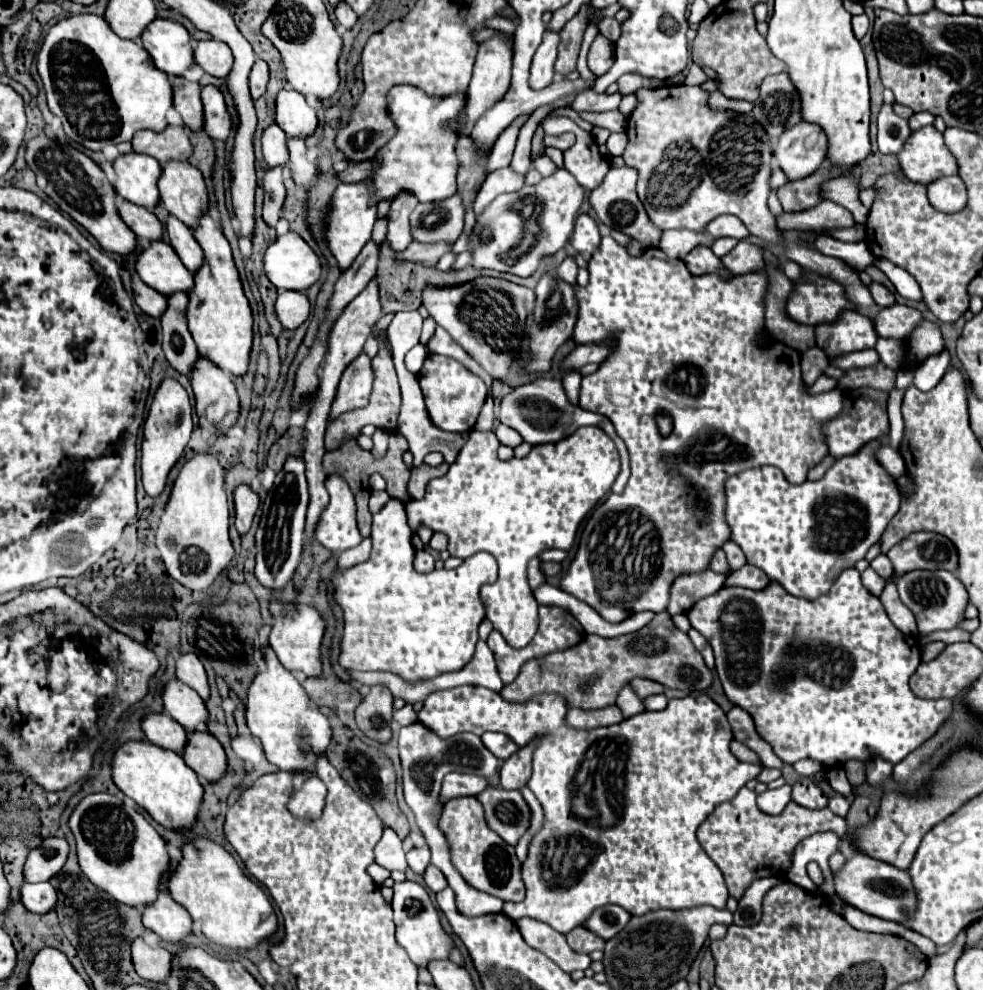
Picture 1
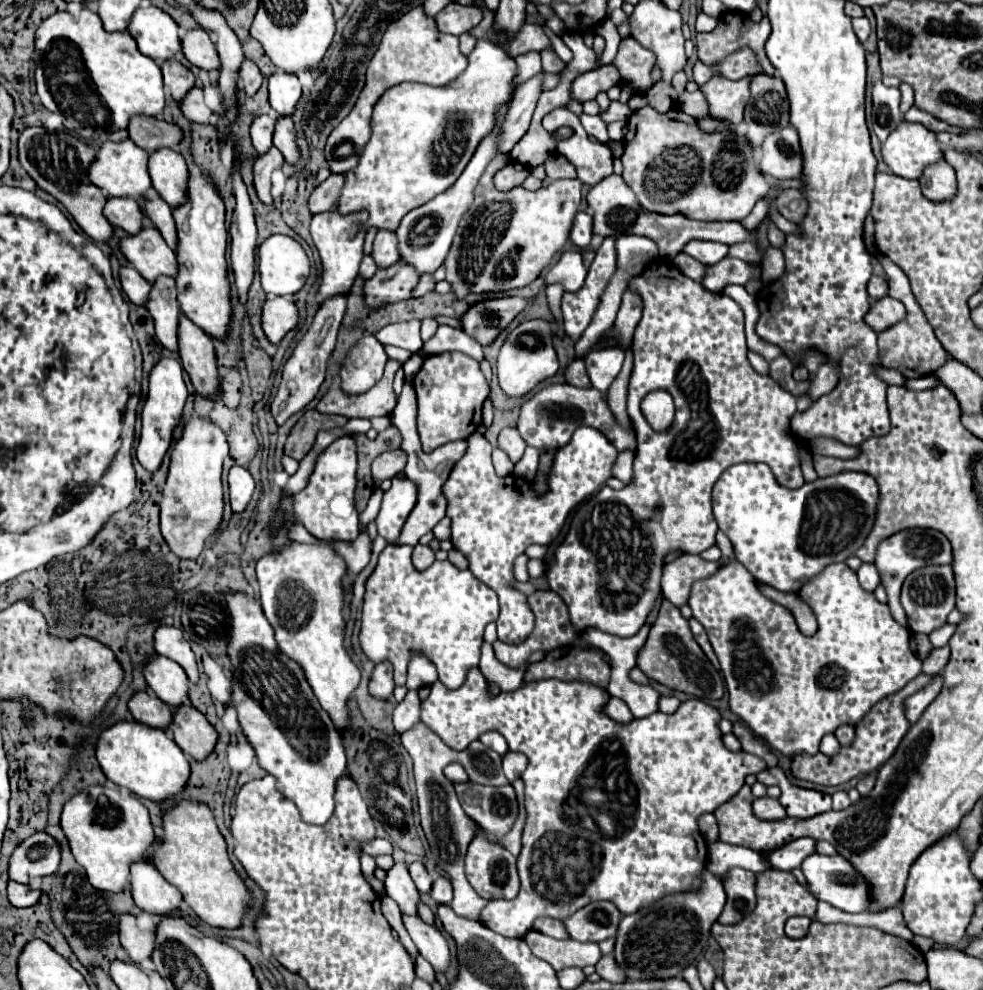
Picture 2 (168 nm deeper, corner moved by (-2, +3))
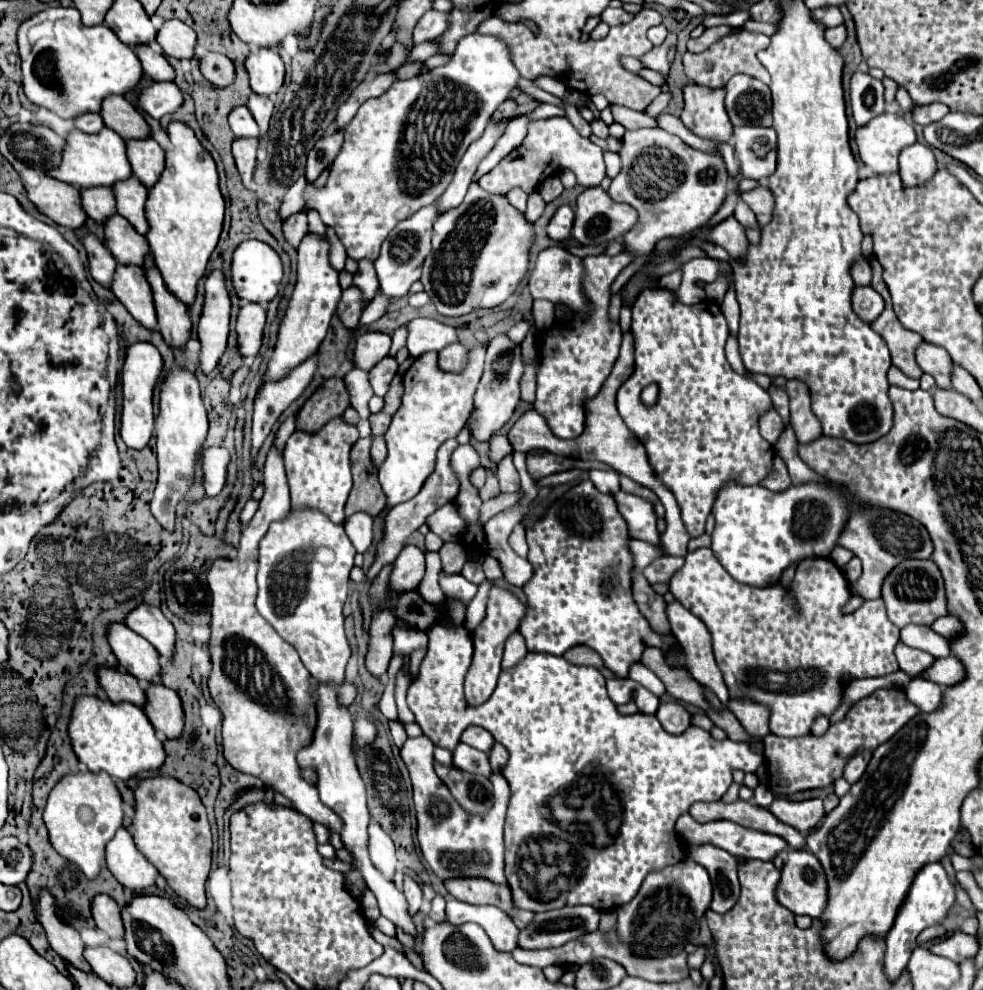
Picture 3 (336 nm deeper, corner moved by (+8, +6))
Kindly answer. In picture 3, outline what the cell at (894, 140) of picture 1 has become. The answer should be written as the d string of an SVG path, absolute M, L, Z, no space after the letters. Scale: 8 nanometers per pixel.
M854 73L850 83L852 115L858 125L884 113L884 85L868 73Z

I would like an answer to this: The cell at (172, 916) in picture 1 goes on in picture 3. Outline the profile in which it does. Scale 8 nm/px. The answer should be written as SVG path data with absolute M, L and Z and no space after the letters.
M124 827L118 829L106 845L106 863L120 885L132 893L142 893L144 889L156 885L156 867L150 865L146 857L136 849L130 833Z

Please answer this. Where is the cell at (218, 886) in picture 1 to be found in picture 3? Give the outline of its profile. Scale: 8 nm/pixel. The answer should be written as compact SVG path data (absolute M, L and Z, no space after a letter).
M148 777L136 787L134 843L160 871L178 897L196 909L206 909L206 879L212 865L212 833L206 807L192 787L172 777Z

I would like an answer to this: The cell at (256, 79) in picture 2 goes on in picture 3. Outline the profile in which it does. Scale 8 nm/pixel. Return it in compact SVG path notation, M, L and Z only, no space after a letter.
M208 53L200 57L200 71L216 87L228 87L232 79L236 79L234 63L222 53Z

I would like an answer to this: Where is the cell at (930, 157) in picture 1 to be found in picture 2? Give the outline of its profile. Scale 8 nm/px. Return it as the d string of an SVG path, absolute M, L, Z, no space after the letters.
M902 120L894 134L882 142L880 152L892 174L902 178L920 178L922 170L930 162L938 162L938 158L942 158L936 134L922 124L906 120Z

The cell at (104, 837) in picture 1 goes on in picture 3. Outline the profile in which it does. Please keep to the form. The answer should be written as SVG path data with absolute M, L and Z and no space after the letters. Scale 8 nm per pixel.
M80 771L62 777L48 795L44 809L44 821L50 833L52 847L76 863L88 879L94 879L106 867L106 843L122 827L124 801L108 773Z

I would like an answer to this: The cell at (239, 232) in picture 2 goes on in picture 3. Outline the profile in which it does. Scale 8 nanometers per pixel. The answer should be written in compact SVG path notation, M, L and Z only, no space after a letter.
M220 265L206 279L206 301L204 301L204 311L198 323L198 337L202 343L200 369L204 373L214 371L216 363L220 361L226 349L230 307L232 307L232 301L228 293L228 281Z

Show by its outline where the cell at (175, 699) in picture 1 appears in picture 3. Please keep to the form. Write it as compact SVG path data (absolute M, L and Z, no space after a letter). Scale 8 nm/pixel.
M116 623L108 627L108 641L124 671L146 683L154 683L160 677L160 655L144 637Z

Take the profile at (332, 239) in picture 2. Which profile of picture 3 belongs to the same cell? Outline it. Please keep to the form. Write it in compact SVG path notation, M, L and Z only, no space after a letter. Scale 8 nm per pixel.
M306 233L306 237L298 245L296 287L294 287L292 299L288 303L286 317L280 325L276 349L274 349L274 355L268 363L268 369L264 373L262 383L282 379L284 375L288 375L288 371L292 367L296 367L298 363L302 363L304 359L308 359L310 355L314 355L318 351L322 339L326 337L326 329L330 325L330 319L332 319L332 315L338 307L340 295L342 295L342 289L340 289L340 283L338 283L338 271L330 263L330 241L328 241L328 237Z

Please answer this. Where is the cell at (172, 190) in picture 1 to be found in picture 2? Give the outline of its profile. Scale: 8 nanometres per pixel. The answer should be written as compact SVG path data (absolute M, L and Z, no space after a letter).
M160 148L150 154L148 172L154 190L174 208L186 200L188 168L184 158L170 148Z

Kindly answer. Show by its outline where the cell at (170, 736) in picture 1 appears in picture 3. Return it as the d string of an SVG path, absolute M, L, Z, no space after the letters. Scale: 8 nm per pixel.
M102 667L98 669L98 679L100 679L100 687L106 691L112 703L132 703L132 705L144 707L146 691L136 677L128 675L122 669Z

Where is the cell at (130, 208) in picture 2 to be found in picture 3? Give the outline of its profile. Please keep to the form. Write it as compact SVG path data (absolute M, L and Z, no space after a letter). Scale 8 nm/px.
M92 187L80 191L82 205L88 217L92 217L98 223L108 221L112 213L116 213L116 197L110 187Z

